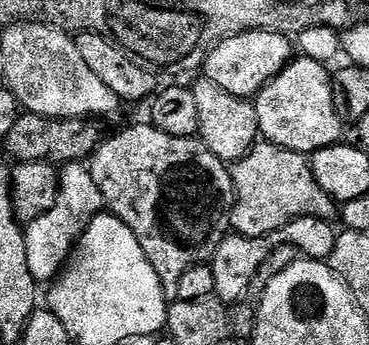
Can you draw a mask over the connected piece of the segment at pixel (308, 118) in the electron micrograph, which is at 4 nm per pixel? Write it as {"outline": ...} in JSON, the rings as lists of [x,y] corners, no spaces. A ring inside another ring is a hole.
{"outline":[[[297,56],[277,77],[266,83],[262,92],[256,94],[254,104],[258,111],[258,127],[265,142],[311,155],[341,140],[342,122],[338,111],[334,111],[332,78],[329,70],[324,69],[327,68],[323,61]]]}

